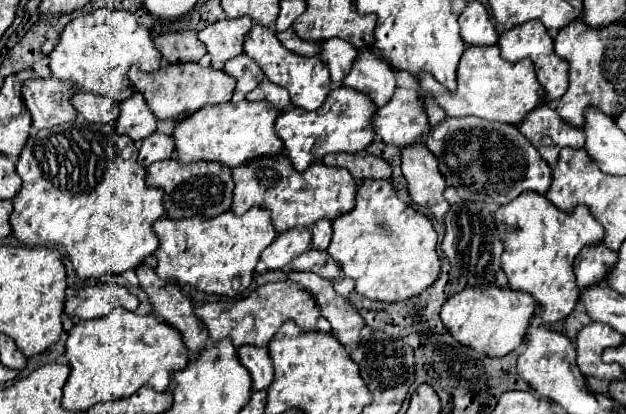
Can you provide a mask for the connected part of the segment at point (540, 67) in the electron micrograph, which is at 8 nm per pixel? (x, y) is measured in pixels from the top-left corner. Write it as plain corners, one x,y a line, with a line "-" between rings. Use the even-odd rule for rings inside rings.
532,19
532,21
526,21
522,25
516,25
508,31
504,31
498,37
498,47
500,47
500,53
502,53
504,59
510,59
510,61
520,61
520,59
526,59
526,57
532,59
532,63
536,67
538,81
540,81
540,85
544,87
544,93
546,93
544,103
556,101
564,95
566,85
568,85
568,63
554,53
552,37
548,35
548,29
544,29
544,25
540,21

